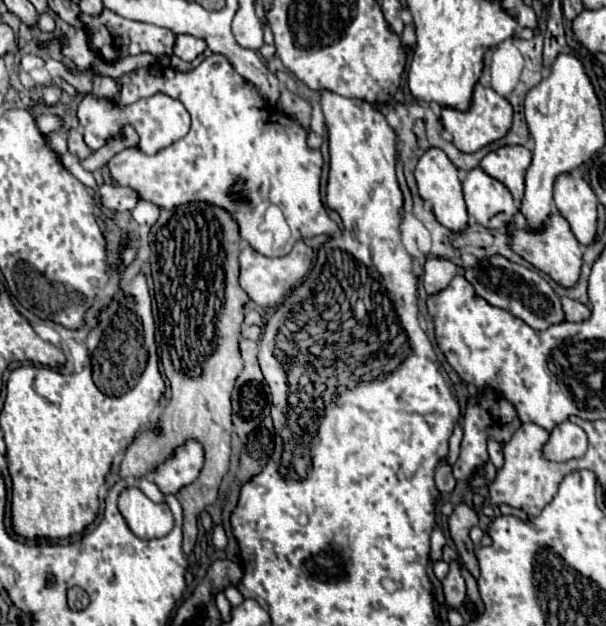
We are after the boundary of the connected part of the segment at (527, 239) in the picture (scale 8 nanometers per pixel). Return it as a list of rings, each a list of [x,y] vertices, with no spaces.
[[[559,213],[551,215],[549,225],[541,233],[529,233],[527,229],[515,229],[515,233],[511,237],[511,249],[517,251],[525,261],[529,261],[539,271],[547,273],[555,283],[559,283],[563,287],[573,287],[579,279],[581,265],[583,265],[583,259],[581,259],[583,253],[581,253],[579,241],[575,239],[567,221]]]

